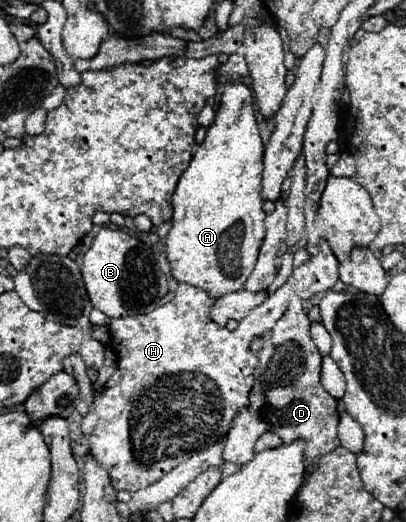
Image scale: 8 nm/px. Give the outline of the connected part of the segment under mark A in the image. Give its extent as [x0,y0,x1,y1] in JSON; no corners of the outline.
[165,82,265,298]

